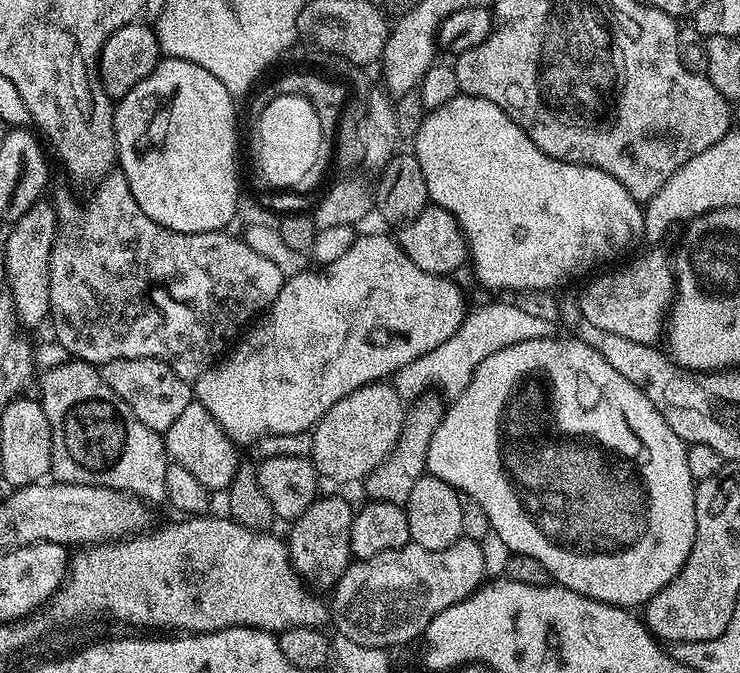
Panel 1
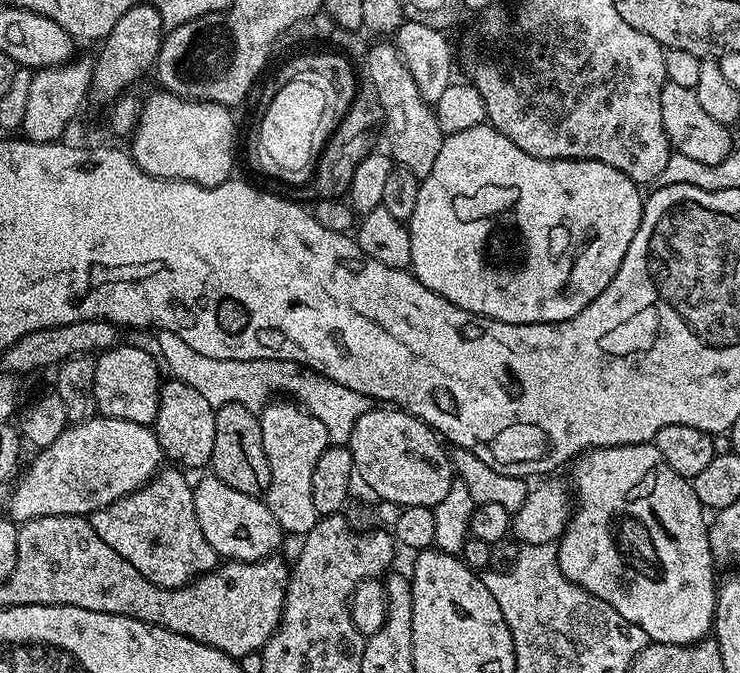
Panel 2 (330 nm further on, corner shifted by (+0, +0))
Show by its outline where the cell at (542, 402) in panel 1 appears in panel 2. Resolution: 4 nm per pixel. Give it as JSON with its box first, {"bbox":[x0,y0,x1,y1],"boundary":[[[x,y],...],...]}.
{"bbox":[556,442,718,644],"boundary":[[[652,442],[627,444],[621,448],[593,448],[583,453],[571,465],[570,471],[572,471],[570,484],[574,489],[574,507],[572,517],[569,518],[568,524],[564,528],[564,535],[560,537],[556,549],[562,574],[566,574],[566,578],[571,584],[582,586],[582,590],[594,594],[594,598],[602,598],[602,602],[614,606],[614,610],[618,610],[618,614],[622,614],[622,618],[626,618],[626,622],[640,626],[651,643],[697,644],[699,640],[705,639],[712,632],[712,622],[716,619],[716,589],[718,587],[716,571],[718,571],[718,565],[712,559],[710,550],[710,538],[708,537],[710,524],[707,519],[704,521],[706,509],[698,502],[698,494],[694,494],[691,479],[675,472],[670,466],[670,462],[666,462],[666,458],[662,458],[662,454]]]}

